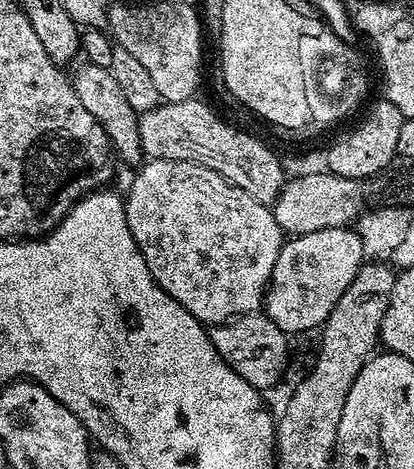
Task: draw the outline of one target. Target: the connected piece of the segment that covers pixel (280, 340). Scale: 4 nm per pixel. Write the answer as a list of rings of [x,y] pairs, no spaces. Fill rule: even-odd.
[[[257,312],[234,318],[231,322],[216,324],[211,327],[210,337],[214,348],[229,366],[245,378],[251,386],[265,388],[272,386],[280,378],[280,373],[288,366],[289,335],[284,334],[267,316]]]

